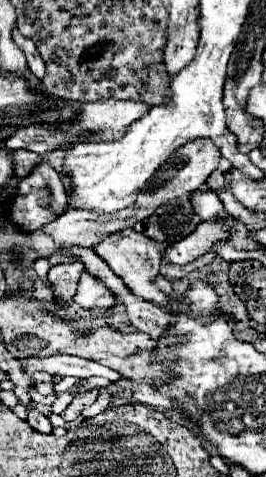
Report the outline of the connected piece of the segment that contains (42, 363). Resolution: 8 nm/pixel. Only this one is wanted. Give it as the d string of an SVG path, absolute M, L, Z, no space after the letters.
M57 354L57 356L49 356L49 358L21 358L19 360L25 368L27 374L35 374L39 370L45 370L49 374L61 374L61 376L73 376L73 378L89 378L92 376L105 377L110 381L116 381L122 377L117 371L105 368L101 364L83 360L83 358L75 358L69 354Z

